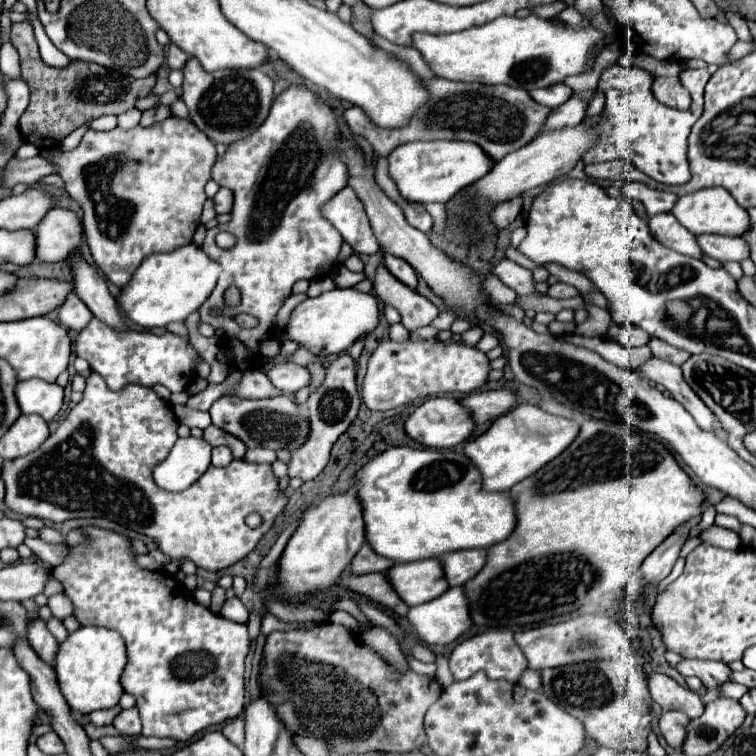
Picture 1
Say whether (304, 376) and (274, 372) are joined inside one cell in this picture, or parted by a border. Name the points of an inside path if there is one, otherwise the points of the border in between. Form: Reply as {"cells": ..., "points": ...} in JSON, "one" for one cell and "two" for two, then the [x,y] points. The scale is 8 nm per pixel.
{"cells":"one","points":[[290,373]]}

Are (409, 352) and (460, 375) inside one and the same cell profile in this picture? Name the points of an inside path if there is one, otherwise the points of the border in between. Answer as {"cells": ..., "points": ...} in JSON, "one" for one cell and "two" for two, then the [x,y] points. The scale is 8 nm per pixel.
{"cells":"one","points":[[458,366]]}

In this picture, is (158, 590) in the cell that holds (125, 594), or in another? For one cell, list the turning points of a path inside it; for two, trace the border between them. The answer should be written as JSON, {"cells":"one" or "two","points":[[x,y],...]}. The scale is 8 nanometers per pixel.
{"cells":"one","points":[[140,596]]}

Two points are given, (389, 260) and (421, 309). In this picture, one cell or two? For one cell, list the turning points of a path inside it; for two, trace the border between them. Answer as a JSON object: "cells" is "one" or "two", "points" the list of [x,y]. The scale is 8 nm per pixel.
{"cells":"two","points":[[383,262],[388,271],[398,281],[416,290]]}

